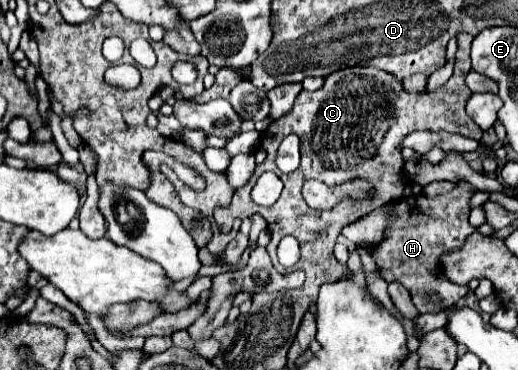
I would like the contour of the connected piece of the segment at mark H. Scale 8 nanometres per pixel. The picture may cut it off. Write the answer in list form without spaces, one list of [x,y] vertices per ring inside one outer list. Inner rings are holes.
[[[459,181],[455,185],[455,189],[451,189],[449,193],[445,193],[441,197],[431,199],[431,197],[425,197],[423,193],[401,197],[393,205],[395,219],[385,229],[383,239],[375,245],[365,243],[365,241],[359,243],[359,247],[367,249],[373,255],[373,259],[381,271],[381,277],[387,283],[399,281],[411,293],[413,305],[417,307],[419,313],[443,311],[443,309],[455,305],[461,297],[465,297],[471,291],[467,285],[455,285],[443,275],[441,255],[445,255],[447,251],[459,249],[465,243],[465,239],[475,231],[475,227],[471,227],[471,223],[469,223],[469,213],[471,213],[469,201],[475,193],[477,193],[477,189],[473,185],[469,185],[467,181]],[[435,293],[441,297],[441,301],[437,305],[427,301],[427,297],[431,297]]]

